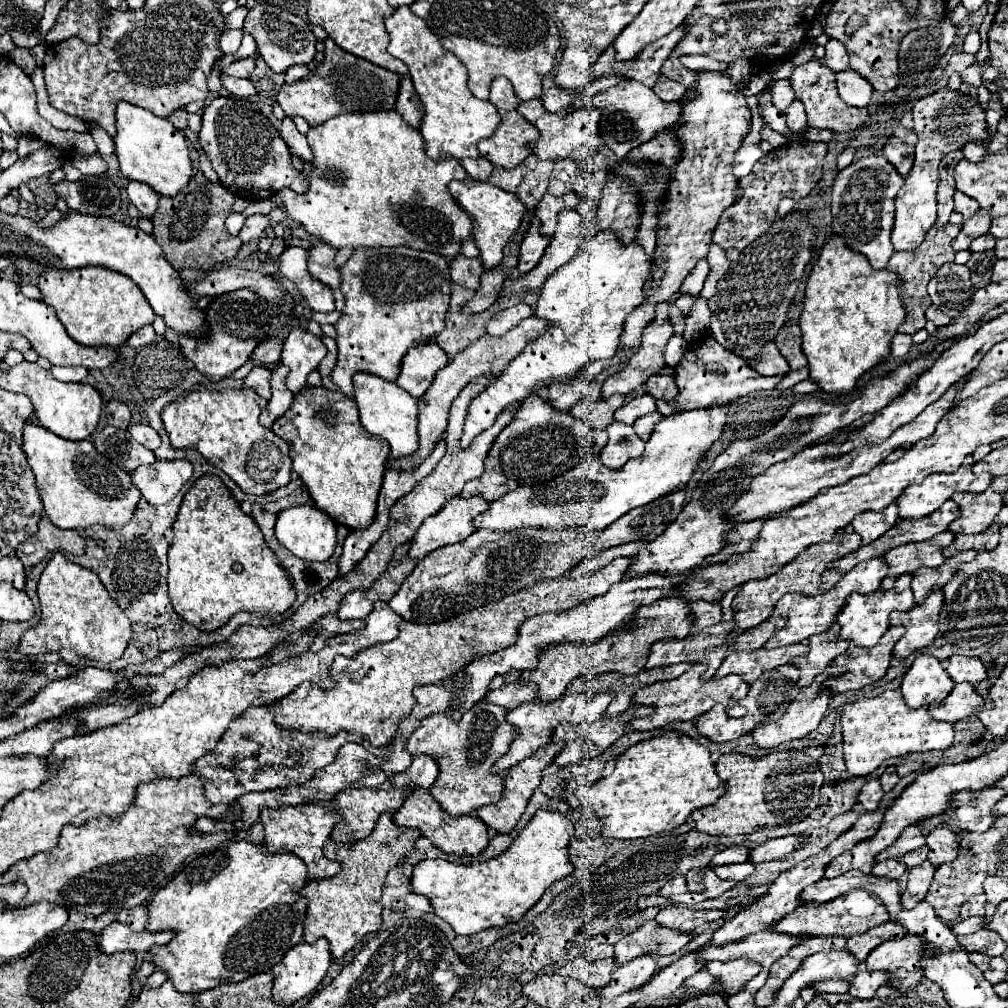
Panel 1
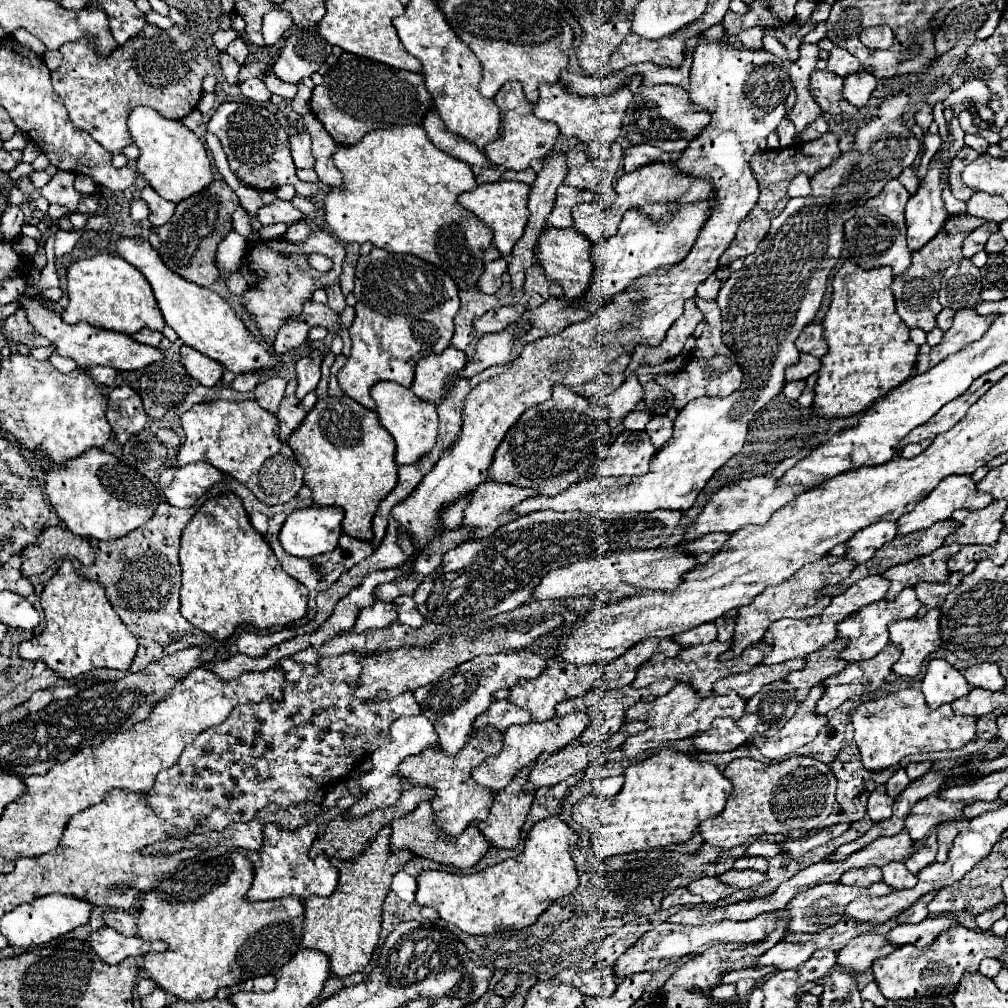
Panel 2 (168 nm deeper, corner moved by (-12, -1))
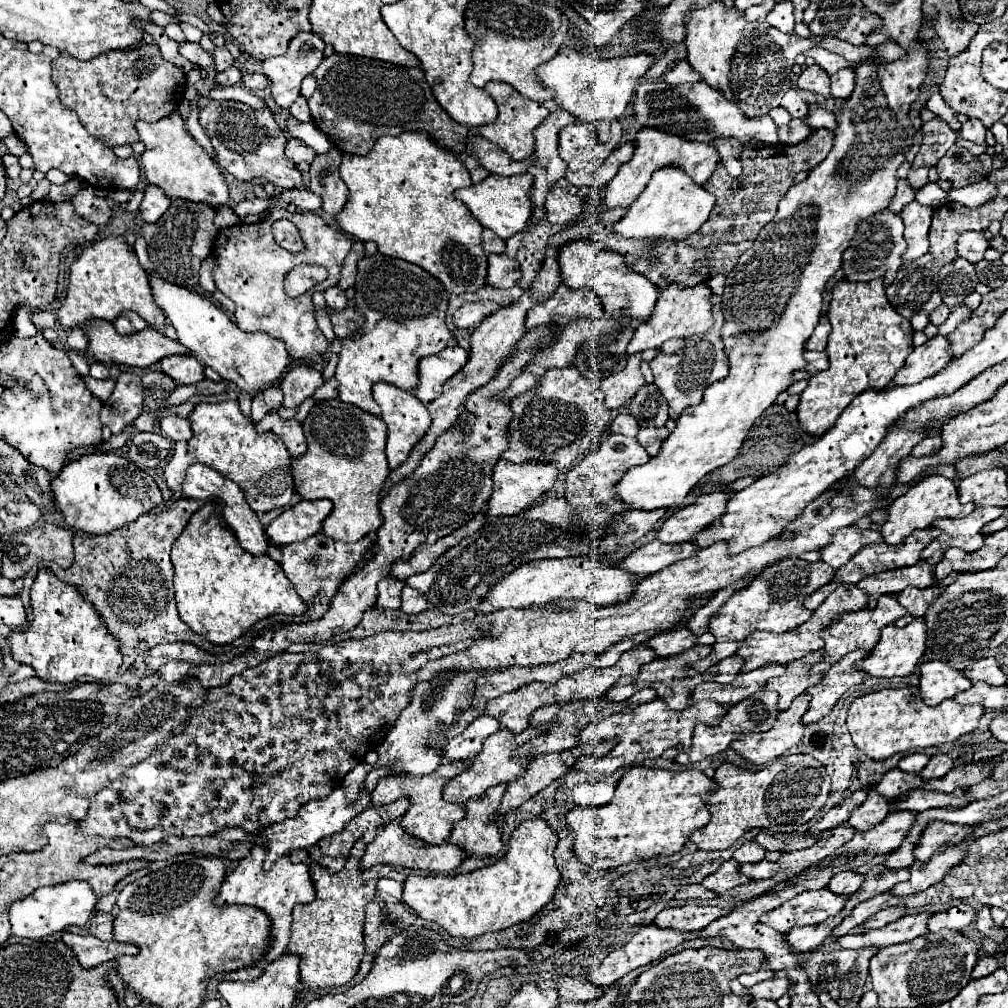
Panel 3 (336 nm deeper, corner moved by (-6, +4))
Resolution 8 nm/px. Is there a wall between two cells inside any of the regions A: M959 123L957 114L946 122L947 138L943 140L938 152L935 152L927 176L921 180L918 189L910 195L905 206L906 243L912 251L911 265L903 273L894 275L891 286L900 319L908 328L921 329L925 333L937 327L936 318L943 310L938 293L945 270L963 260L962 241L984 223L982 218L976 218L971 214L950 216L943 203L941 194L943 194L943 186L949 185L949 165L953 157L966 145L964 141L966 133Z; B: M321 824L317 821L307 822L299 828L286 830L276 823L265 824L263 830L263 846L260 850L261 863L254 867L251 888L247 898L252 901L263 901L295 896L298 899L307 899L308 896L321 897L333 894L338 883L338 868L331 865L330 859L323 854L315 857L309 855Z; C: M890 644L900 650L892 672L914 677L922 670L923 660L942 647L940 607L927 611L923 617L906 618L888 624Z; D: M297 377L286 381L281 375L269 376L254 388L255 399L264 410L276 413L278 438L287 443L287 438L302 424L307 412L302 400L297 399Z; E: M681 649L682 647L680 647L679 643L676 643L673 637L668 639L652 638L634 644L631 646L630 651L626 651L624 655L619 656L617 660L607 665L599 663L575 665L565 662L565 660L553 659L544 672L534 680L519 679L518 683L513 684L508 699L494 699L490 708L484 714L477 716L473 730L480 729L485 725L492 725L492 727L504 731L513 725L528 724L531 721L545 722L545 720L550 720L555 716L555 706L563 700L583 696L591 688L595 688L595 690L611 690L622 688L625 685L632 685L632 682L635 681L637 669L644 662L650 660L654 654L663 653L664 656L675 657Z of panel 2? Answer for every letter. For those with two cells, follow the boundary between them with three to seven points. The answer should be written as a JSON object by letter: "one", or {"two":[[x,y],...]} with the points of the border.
{"A":{"two":[[950,217],[933,238],[921,248],[912,251]]},"B":"one","C":"one","D":{"two":[[287,381],[280,403],[275,410],[276,412]]},"E":{"two":[[507,701],[527,710],[532,720]]}}

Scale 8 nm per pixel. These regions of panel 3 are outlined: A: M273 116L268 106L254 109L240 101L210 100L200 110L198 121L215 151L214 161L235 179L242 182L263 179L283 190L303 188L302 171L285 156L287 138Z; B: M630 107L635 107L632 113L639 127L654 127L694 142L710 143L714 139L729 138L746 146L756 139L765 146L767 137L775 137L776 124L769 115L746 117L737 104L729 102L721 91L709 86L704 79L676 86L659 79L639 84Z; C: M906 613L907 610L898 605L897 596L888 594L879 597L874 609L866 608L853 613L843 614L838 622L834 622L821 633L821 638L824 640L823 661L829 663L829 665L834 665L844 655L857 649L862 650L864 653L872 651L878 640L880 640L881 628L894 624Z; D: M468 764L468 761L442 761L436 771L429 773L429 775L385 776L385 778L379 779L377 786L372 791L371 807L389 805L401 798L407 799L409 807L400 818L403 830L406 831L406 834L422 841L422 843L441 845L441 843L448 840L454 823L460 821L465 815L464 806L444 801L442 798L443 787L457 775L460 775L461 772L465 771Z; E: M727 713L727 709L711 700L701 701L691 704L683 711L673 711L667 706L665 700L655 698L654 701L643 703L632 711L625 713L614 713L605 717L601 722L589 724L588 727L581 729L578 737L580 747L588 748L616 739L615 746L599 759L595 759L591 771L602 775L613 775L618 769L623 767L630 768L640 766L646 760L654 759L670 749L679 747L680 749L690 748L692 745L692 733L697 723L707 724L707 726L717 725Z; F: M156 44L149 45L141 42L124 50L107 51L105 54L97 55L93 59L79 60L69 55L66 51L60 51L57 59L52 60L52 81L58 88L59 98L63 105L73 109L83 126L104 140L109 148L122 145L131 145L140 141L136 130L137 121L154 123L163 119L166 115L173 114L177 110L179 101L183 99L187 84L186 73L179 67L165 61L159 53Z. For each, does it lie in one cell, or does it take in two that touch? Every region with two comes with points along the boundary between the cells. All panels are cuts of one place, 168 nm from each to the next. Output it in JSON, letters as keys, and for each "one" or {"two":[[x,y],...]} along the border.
{"A":"one","B":"one","C":"one","D":"one","E":"one","F":"one"}

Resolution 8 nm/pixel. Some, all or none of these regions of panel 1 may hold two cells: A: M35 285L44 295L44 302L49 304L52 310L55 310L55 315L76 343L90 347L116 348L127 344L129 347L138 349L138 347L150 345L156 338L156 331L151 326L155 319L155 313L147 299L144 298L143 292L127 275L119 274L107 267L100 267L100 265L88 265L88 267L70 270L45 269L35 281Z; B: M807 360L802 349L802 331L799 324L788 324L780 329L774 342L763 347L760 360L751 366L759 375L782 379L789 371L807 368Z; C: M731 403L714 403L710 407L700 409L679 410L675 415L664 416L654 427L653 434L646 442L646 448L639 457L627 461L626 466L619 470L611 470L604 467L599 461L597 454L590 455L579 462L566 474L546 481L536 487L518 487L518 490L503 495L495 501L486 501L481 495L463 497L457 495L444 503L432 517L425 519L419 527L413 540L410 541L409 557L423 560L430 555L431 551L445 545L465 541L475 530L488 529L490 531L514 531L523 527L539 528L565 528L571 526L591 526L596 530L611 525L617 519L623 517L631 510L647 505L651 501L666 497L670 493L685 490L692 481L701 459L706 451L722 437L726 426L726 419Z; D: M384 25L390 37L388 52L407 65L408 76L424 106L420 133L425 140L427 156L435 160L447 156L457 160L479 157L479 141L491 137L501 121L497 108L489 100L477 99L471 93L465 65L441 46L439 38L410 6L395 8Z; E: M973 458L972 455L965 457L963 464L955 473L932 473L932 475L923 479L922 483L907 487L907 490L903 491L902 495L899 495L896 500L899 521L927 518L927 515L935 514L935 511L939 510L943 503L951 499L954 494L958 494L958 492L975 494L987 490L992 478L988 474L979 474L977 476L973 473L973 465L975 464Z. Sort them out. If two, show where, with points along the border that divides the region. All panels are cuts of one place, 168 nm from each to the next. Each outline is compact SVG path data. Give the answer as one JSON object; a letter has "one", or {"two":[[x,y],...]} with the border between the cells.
{"A":{"two":[[150,324],[145,324],[135,330],[126,339],[126,343]]},"B":{"two":[[774,341],[774,344],[784,356],[791,370]]},"C":{"two":[[489,501],[486,509],[473,520],[473,525],[476,529]]},"D":"one","E":"one"}

